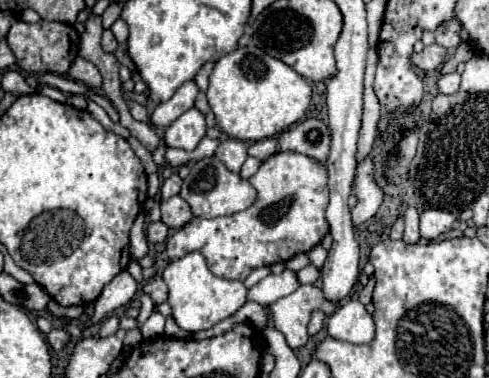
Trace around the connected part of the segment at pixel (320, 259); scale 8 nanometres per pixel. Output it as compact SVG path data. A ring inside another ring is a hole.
M316 244L316 246L308 252L308 258L310 258L310 262L312 262L316 268L320 268L320 266L324 264L324 260L326 260L326 250L324 250L324 246L322 246L322 244Z

